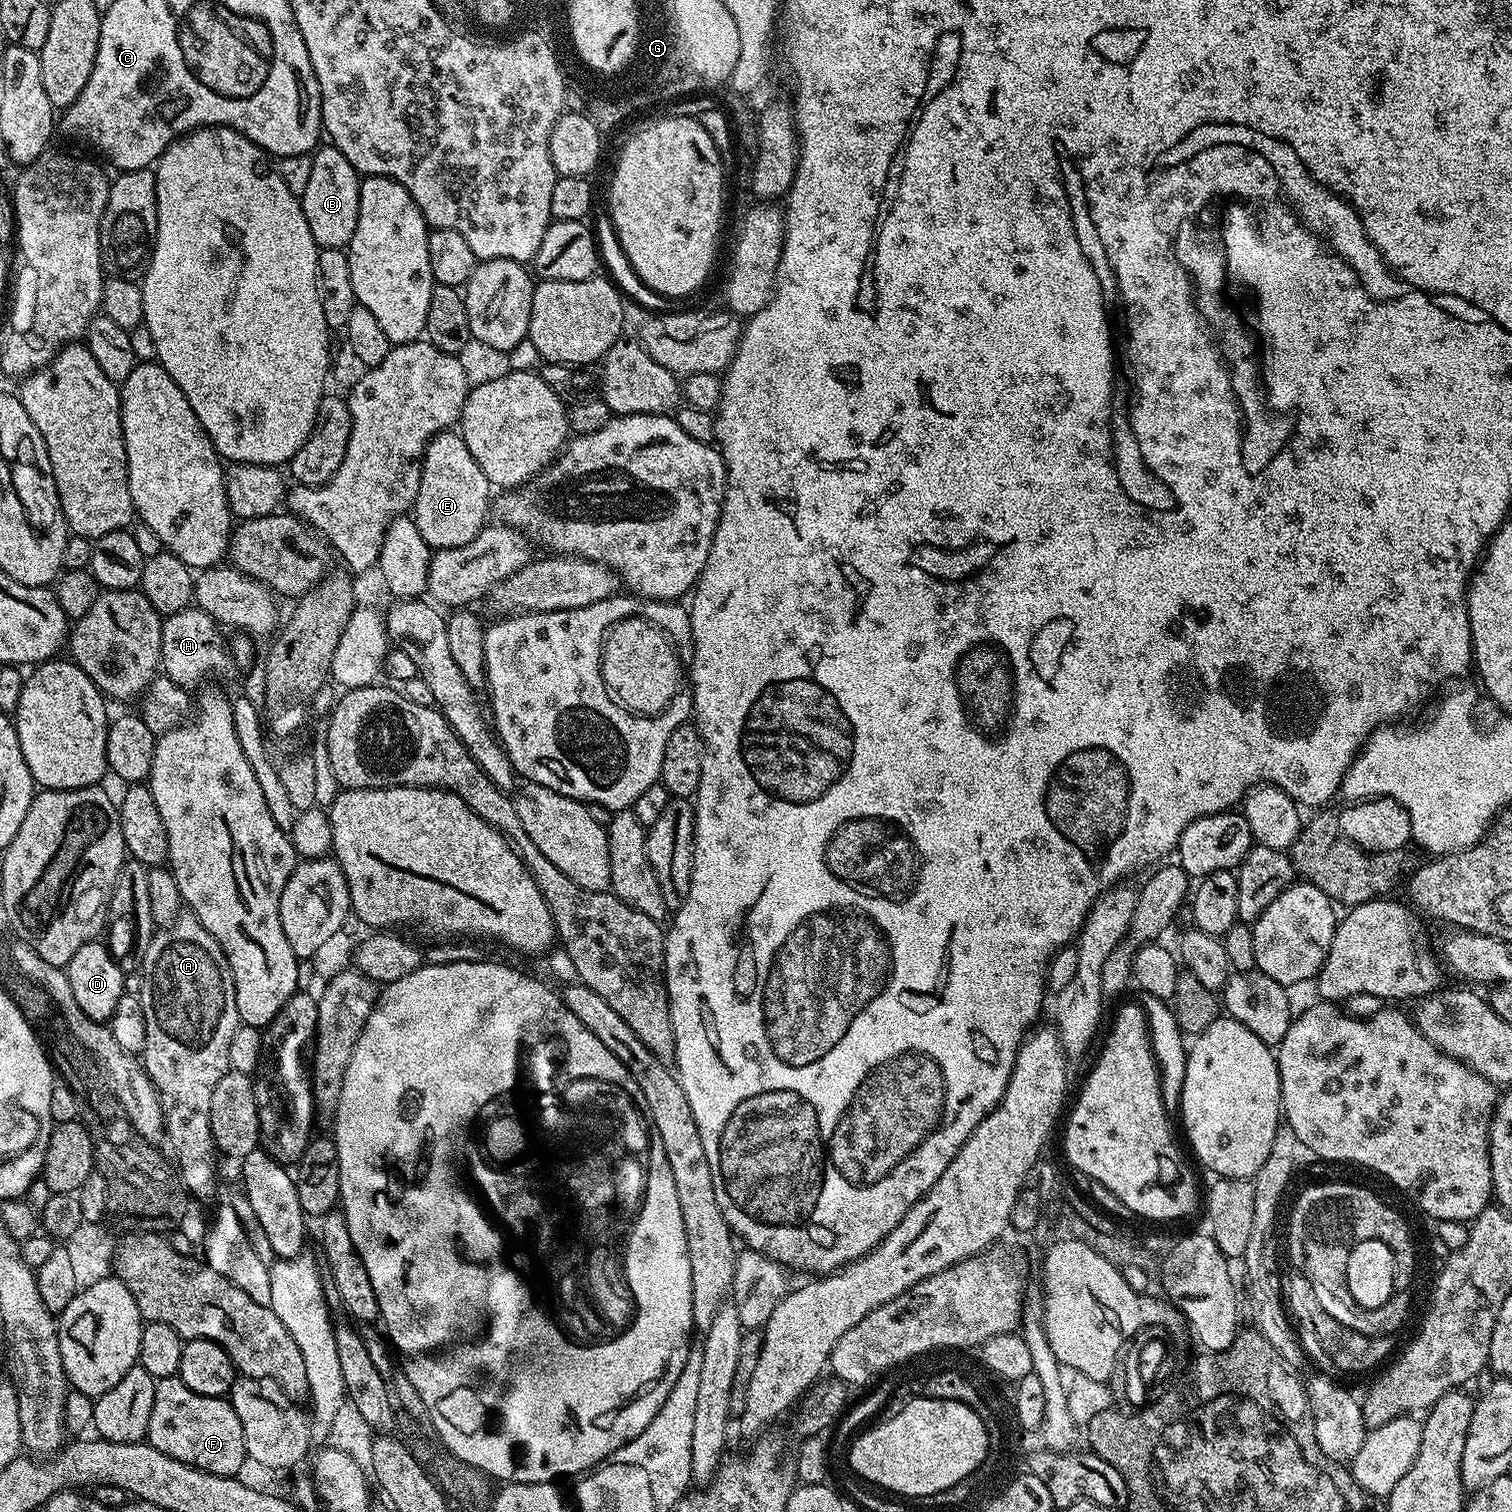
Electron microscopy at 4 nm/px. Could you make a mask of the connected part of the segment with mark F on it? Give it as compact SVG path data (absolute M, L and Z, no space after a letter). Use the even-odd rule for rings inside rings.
M179 1375L157 1380L154 1390L154 1410L150 1410L150 1426L146 1440L158 1450L162 1450L162 1454L166 1454L178 1462L186 1462L191 1468L197 1468L210 1474L235 1477L239 1473L236 1471L246 1464L242 1422L238 1418L238 1414L234 1414L231 1403L218 1396L194 1394L194 1390L190 1390L190 1386L186 1386L180 1381Z

